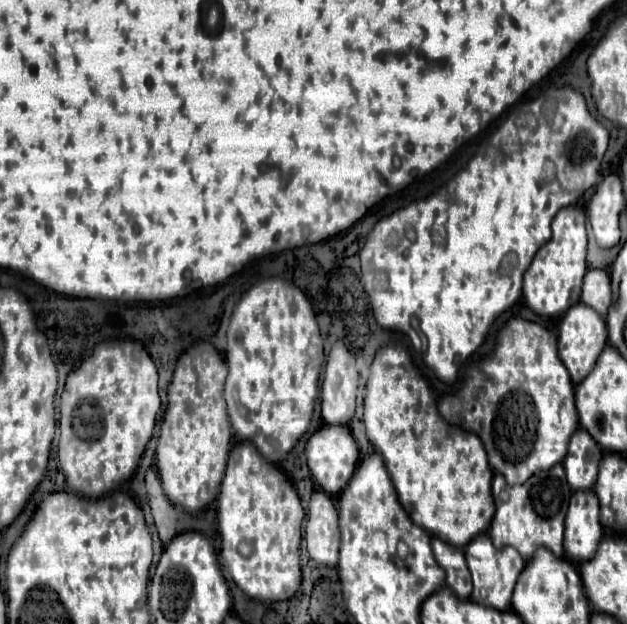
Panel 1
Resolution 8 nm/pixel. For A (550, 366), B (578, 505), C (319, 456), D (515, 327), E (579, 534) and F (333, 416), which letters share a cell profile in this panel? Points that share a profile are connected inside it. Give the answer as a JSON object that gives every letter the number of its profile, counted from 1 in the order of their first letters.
{"A":1,"B":2,"C":3,"D":1,"E":2,"F":4}

